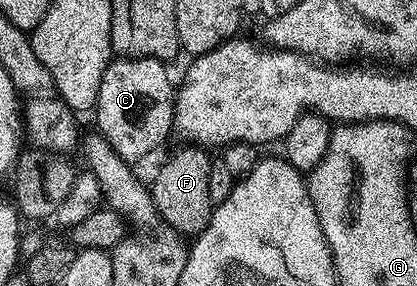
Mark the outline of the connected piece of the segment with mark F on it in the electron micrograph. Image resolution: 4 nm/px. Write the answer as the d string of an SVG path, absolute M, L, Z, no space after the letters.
M188 144L183 148L185 150L178 150L165 160L164 167L156 174L156 179L150 182L150 189L164 223L181 236L195 236L203 232L206 224L210 224L214 209L210 200L210 164L213 159L208 155L207 149L199 146Z

